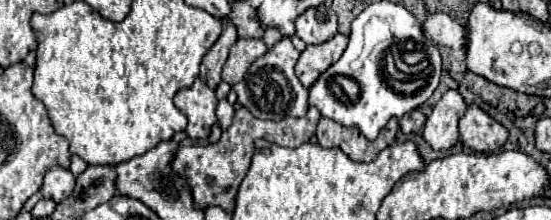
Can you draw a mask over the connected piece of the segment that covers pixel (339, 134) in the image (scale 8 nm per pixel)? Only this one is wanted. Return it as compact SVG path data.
M392 117L388 121L388 125L380 131L378 139L368 141L358 129L354 127L344 127L338 125L332 119L320 119L318 129L316 129L316 137L318 143L322 147L340 147L352 161L374 161L374 157L386 149L388 145L392 145L396 141L396 133L398 133L398 119Z

